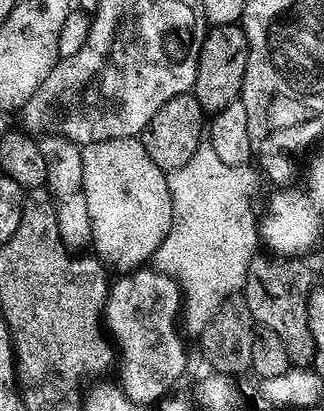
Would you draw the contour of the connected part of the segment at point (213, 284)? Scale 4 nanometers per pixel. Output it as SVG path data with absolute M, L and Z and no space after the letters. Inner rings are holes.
M202 143L190 161L168 176L171 197L171 223L154 258L155 268L174 279L182 294L182 321L193 331L210 323L214 311L224 300L239 294L244 287L248 265L258 249L258 217L252 214L252 192L256 189L256 173L251 164L230 167L218 158L211 144Z

